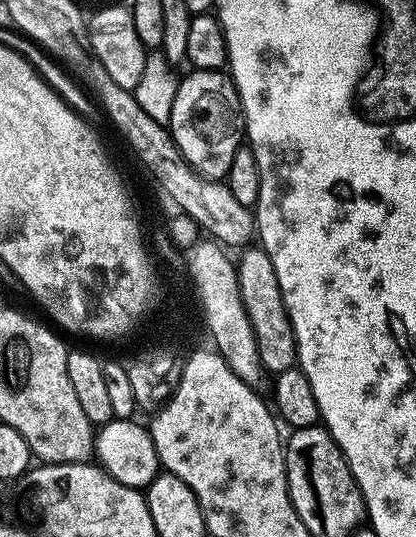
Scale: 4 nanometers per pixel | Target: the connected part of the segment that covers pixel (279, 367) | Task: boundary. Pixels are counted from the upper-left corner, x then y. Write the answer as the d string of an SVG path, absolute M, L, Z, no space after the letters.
M246 247L240 256L241 260L236 261L239 294L255 330L261 365L268 373L277 375L297 364L297 342L279 290L279 278L275 278L275 266L271 266L271 258L261 247Z

